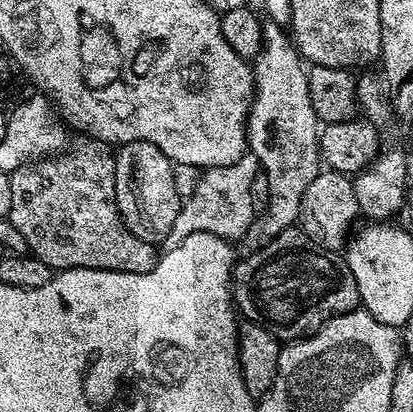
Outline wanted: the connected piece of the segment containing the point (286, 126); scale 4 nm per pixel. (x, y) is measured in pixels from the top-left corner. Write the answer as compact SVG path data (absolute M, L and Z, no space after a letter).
M263 22L263 49L253 64L253 96L248 112L248 146L251 154L260 163L262 177L267 181L268 204L260 216L253 220L247 240L259 245L293 228L299 220L301 201L308 185L320 172L322 160L319 156L318 134L320 122L310 102L307 68L295 42L276 22Z

